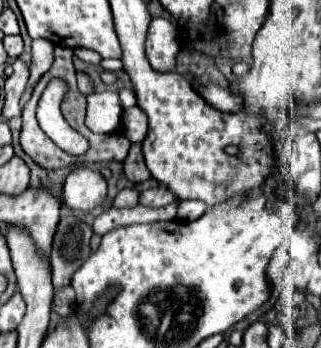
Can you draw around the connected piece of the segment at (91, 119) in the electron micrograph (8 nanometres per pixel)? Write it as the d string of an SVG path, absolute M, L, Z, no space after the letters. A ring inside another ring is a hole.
M95 92L87 96L85 126L95 134L113 134L121 126L121 104L115 92Z

